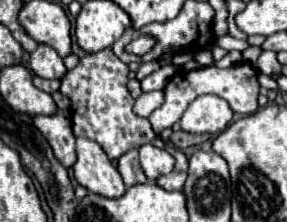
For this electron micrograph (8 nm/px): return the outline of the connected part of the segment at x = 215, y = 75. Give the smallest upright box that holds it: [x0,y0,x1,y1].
[149,63,259,133]

